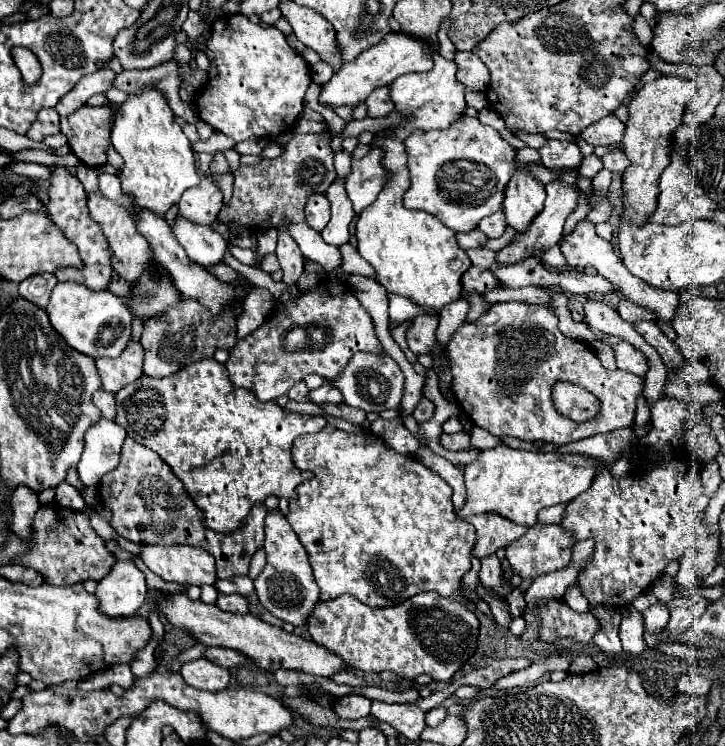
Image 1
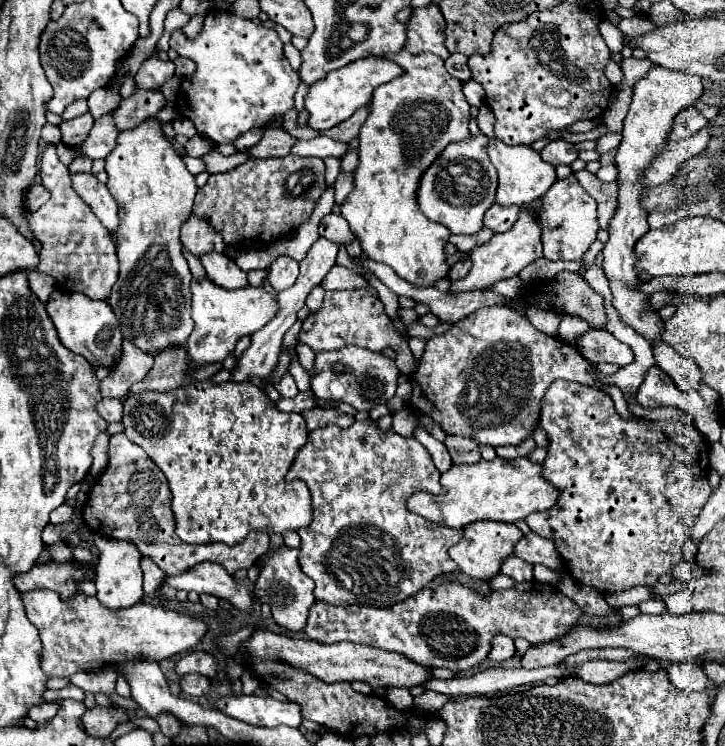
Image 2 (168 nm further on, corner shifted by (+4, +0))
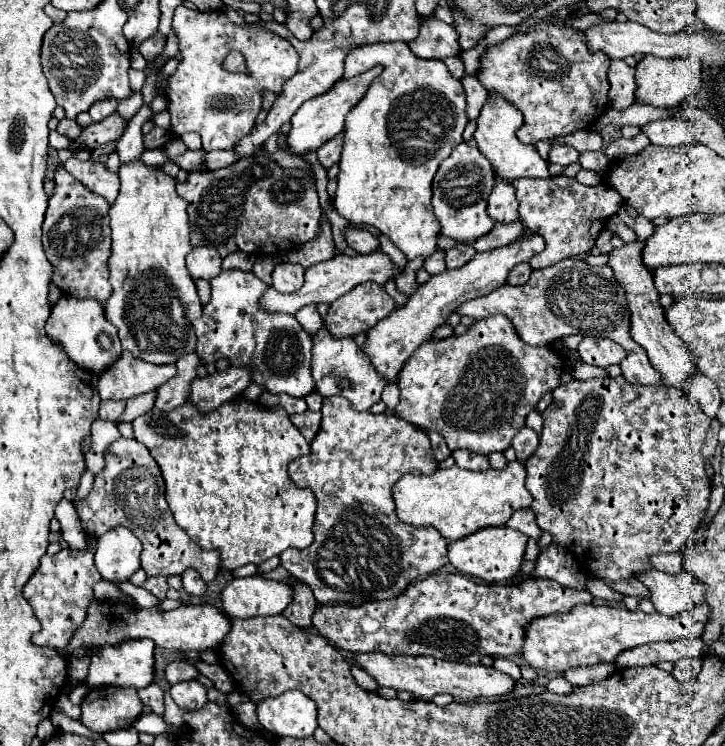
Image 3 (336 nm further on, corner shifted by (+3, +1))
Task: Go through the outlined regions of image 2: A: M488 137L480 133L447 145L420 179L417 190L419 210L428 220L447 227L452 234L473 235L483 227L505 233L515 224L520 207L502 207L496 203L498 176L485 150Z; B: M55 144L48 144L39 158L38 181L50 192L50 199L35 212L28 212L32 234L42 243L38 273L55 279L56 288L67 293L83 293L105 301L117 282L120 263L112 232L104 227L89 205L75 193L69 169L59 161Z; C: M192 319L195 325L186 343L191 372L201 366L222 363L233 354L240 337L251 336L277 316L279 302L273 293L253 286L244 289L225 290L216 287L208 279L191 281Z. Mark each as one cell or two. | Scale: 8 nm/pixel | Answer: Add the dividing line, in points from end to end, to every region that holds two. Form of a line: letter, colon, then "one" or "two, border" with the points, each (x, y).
A: two, border (495, 201), (484, 212), (482, 219), (484, 226)
B: one
C: one

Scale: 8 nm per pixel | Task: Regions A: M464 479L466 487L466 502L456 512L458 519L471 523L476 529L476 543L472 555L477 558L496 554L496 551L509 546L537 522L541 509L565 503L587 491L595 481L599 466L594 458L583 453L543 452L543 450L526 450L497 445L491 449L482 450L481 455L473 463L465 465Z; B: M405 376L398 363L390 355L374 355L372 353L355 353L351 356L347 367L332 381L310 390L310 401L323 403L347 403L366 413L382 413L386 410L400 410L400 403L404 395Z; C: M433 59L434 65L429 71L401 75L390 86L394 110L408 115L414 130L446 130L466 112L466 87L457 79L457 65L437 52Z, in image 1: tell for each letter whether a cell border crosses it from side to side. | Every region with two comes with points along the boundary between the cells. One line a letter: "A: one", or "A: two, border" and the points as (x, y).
A: two, border (463, 519), (470, 514), (490, 512), (500, 514), (527, 527)
B: two, border (327, 382), (338, 388), (342, 394), (343, 401)
C: one

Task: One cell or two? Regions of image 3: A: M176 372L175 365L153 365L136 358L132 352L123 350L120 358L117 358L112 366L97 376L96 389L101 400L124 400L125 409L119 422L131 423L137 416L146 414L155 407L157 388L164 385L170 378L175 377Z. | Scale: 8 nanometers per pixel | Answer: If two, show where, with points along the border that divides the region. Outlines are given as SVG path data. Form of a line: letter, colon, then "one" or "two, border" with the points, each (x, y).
A: two, border (156, 390), (153, 389), (133, 395), (124, 400)

